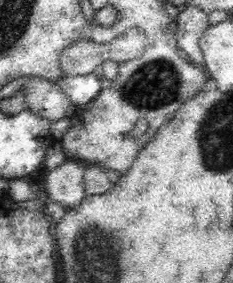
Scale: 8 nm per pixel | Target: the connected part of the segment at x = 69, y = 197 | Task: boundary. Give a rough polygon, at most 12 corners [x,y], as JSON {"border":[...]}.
{"border":[[65,162],[47,174],[49,198],[63,208],[83,204],[85,168]]}

